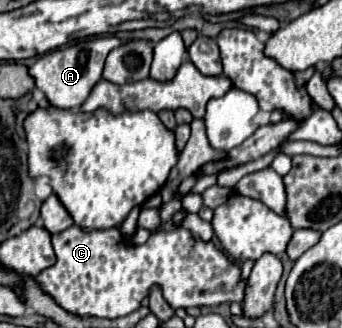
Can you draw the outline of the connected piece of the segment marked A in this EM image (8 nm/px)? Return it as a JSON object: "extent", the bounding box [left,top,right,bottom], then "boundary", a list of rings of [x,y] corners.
{"extent":[30,36,120,110],"boundary":[[[98,36],[98,38],[86,38],[78,40],[72,46],[66,46],[64,50],[52,50],[36,60],[34,66],[30,66],[30,76],[36,80],[36,86],[46,94],[52,106],[56,108],[68,108],[78,110],[80,104],[88,98],[94,84],[102,78],[104,60],[110,50],[120,46],[120,40],[114,36]]]}

